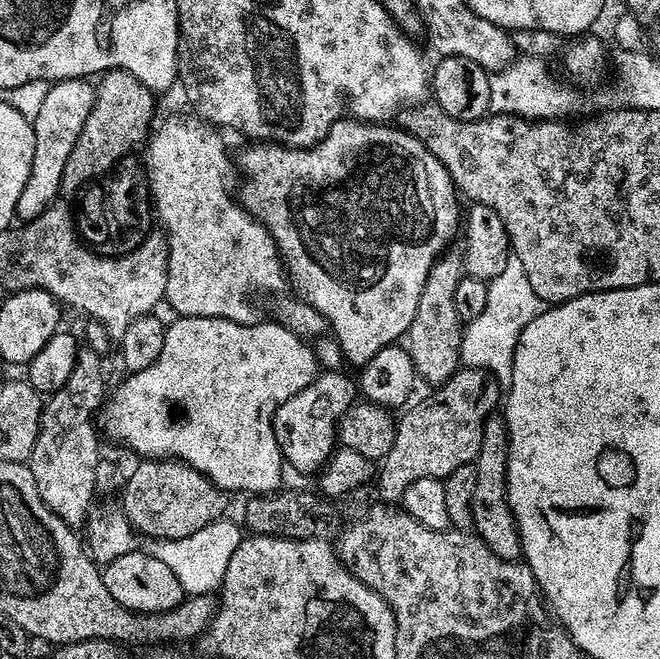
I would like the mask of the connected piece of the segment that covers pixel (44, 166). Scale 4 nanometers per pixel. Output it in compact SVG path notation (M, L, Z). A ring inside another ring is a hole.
M84 78L55 81L49 87L31 123L35 134L34 157L28 180L18 198L16 216L21 221L36 219L59 197L62 171L93 108L94 96L93 83Z

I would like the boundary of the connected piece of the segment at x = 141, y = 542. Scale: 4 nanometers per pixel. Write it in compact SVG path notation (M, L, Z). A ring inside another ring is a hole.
M123 510L118 514L118 542L112 547L112 554L121 557L130 552L144 552L158 559L173 570L179 584L183 586L187 595L201 596L215 593L222 585L226 574L226 567L230 564L230 558L244 538L239 528L229 518L221 518L204 526L195 534L187 538L164 540L150 539L141 536L132 527Z

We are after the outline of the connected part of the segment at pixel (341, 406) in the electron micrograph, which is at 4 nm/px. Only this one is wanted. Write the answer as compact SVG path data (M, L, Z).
M340 370L321 371L316 379L298 390L298 394L281 402L272 414L272 429L281 457L300 472L319 473L337 447L338 425L342 414L358 396L357 381L342 373Z

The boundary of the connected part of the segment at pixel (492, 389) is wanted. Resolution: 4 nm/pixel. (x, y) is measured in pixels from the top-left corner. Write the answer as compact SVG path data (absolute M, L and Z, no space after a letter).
M464 366L435 389L436 396L421 404L413 403L407 409L409 412L399 417L394 446L390 446L390 454L384 456L374 480L377 494L384 499L381 501L388 506L399 505L404 492L418 482L418 478L443 480L458 470L458 466L473 463L482 446L486 418L493 415L495 409L492 407L496 404L496 390L497 385L483 371Z

